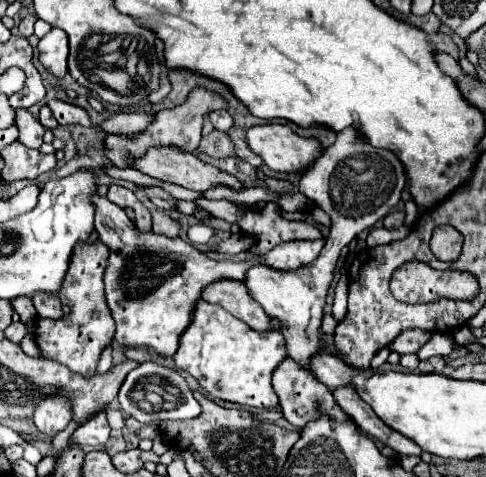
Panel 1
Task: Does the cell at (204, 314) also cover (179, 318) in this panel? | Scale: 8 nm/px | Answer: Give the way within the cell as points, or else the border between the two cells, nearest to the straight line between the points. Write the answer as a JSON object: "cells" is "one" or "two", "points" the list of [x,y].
{"cells":"two","points":[[173,358],[177,352],[182,334],[193,320],[193,311],[197,303],[202,300]]}

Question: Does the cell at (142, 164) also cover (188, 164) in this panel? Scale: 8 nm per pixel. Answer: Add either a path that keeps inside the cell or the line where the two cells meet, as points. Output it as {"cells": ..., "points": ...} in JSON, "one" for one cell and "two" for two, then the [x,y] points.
{"cells":"one","points":[[165,169]]}

